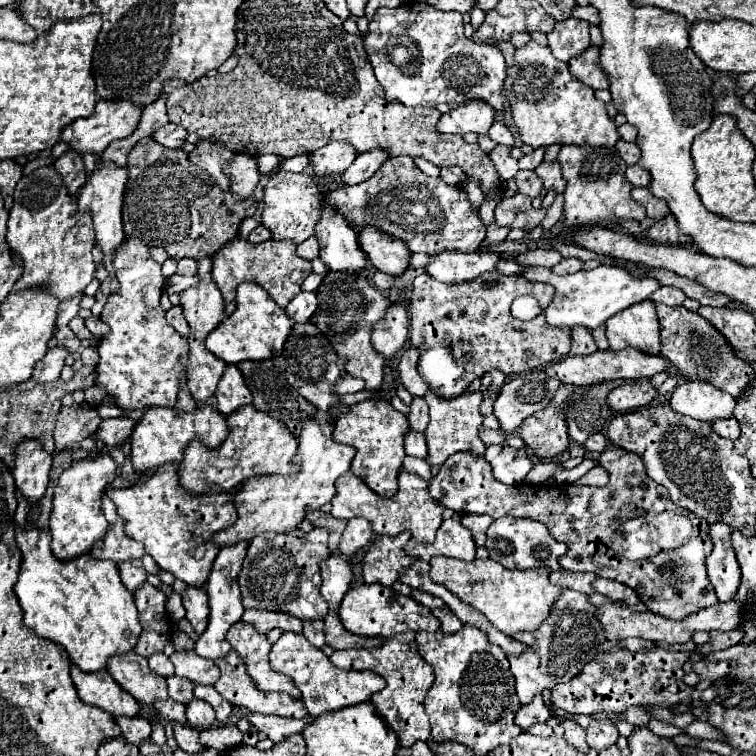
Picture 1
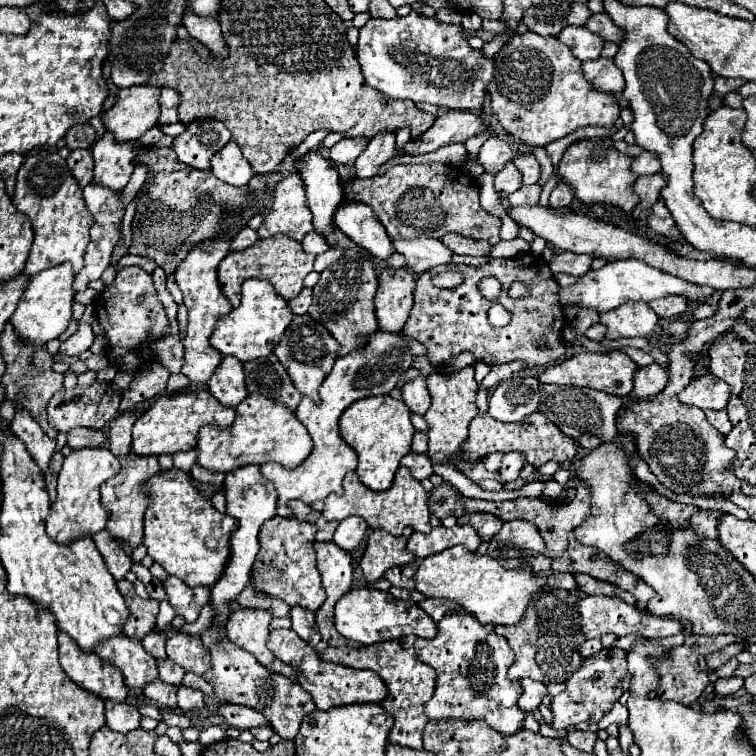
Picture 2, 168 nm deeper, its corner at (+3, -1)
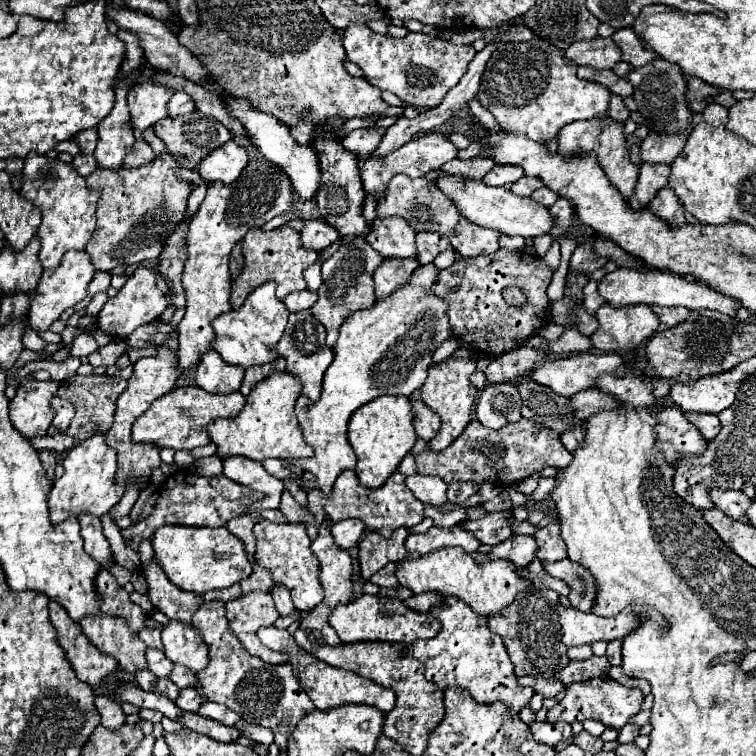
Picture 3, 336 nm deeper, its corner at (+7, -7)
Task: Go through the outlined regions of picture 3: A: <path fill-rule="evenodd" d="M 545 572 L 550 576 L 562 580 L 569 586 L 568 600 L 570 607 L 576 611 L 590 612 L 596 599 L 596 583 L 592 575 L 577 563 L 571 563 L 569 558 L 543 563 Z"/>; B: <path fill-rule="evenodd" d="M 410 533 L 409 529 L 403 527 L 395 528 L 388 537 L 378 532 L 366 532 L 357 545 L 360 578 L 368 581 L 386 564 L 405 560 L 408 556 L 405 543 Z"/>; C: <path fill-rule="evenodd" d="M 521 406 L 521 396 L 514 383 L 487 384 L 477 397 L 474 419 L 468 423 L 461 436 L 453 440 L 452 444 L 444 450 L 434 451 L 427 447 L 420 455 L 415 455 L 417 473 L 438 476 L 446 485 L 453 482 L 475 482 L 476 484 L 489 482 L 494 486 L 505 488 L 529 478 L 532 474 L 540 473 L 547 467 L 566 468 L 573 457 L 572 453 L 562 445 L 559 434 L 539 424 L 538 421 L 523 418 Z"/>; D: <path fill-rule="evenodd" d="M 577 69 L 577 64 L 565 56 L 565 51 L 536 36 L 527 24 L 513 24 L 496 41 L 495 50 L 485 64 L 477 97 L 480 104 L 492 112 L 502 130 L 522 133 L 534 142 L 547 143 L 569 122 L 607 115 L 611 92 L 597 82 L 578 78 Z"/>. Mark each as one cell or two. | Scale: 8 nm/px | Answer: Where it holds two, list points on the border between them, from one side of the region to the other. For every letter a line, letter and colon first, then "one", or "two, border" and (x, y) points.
A: one
B: one
C: two, border (522, 418), (505, 423), (498, 428), (486, 427), (477, 419), (474, 419)
D: one

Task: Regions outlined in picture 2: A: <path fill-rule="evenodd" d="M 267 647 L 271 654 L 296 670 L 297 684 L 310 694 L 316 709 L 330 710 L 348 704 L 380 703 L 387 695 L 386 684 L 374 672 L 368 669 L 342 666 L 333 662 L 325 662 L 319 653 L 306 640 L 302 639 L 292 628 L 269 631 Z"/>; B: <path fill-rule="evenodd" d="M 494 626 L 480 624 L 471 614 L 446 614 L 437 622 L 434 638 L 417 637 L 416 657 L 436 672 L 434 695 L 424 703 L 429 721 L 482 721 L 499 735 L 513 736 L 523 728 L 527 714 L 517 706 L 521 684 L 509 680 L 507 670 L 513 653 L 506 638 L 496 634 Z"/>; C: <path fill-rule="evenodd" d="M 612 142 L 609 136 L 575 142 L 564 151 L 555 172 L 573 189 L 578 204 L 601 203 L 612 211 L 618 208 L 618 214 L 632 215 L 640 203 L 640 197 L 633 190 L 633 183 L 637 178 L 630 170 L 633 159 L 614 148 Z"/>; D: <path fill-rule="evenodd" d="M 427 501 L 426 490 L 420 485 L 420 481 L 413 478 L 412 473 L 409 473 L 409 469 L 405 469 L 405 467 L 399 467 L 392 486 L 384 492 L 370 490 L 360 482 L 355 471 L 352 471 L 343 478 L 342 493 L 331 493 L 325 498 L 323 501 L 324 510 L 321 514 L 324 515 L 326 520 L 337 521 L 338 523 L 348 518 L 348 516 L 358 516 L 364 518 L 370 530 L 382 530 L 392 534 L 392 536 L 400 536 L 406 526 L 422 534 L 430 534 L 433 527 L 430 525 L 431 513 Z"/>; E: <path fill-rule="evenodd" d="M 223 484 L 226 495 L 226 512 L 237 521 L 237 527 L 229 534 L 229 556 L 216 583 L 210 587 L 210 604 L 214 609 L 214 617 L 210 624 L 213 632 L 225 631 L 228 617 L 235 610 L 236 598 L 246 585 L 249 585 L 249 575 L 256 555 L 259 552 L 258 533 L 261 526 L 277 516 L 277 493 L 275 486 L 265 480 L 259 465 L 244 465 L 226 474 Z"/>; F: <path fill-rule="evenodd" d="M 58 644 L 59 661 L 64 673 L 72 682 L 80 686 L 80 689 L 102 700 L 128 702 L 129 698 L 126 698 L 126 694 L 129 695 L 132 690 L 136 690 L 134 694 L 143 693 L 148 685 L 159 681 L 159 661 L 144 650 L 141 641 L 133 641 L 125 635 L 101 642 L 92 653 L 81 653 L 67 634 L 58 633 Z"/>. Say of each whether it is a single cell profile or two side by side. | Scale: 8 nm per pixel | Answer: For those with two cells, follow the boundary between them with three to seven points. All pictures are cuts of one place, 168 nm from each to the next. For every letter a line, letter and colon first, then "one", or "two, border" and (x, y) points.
A: one
B: one
C: one
D: one
E: one
F: two, border (93, 652), (109, 662), (121, 673), (128, 692)

